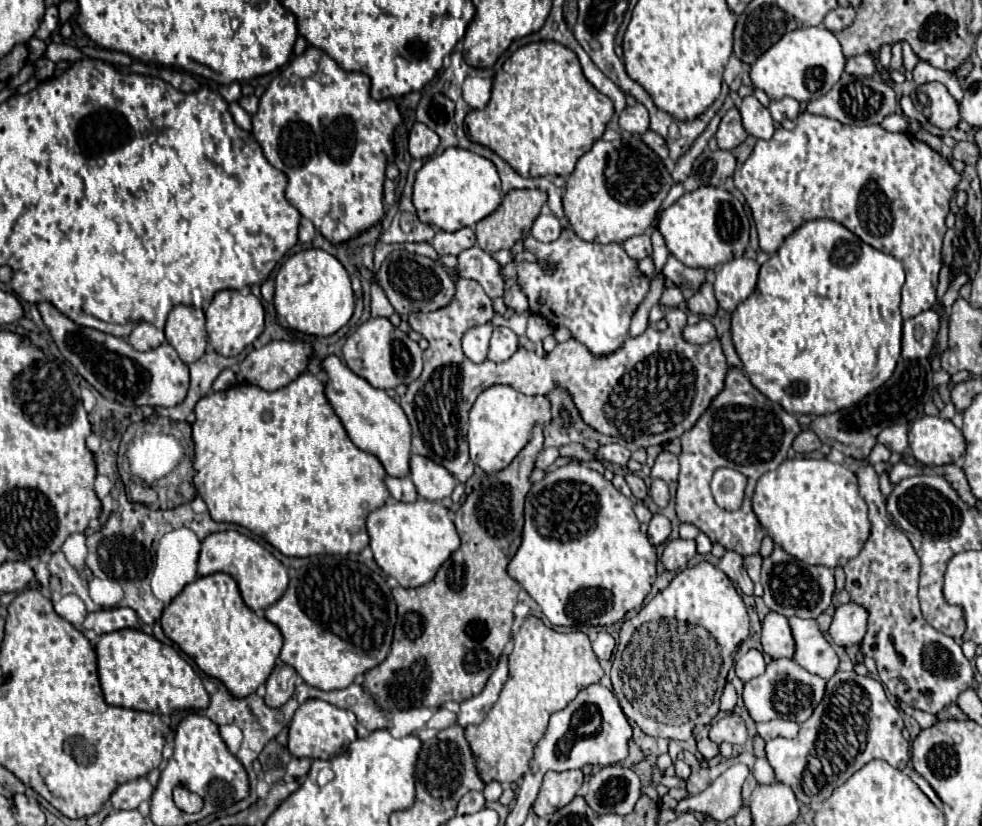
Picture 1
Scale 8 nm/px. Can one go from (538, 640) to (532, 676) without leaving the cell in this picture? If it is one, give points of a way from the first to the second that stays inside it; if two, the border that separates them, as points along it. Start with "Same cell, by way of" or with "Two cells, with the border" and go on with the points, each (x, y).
Same cell, by way of (529, 658)

